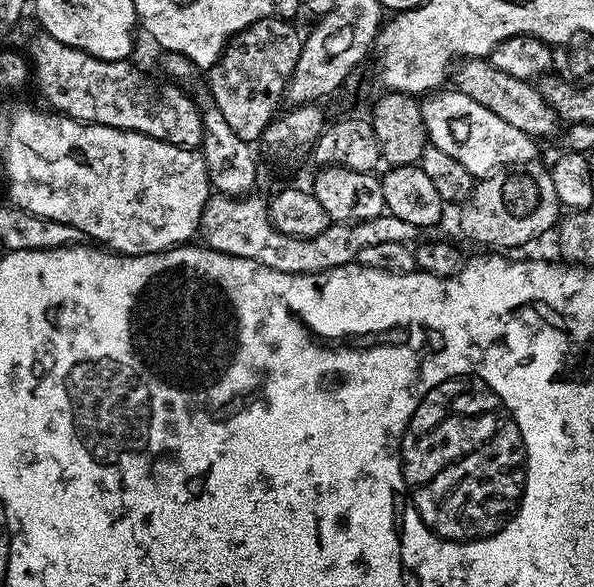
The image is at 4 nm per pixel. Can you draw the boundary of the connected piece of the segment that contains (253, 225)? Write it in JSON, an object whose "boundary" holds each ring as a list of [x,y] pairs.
{"boundary":[[[254,193],[245,197],[211,194],[204,205],[204,213],[198,226],[201,242],[213,251],[255,259],[260,265],[268,265],[280,273],[299,275],[327,271],[355,262],[360,249],[365,249],[368,245],[381,245],[384,241],[410,245],[419,238],[417,235],[420,235],[419,228],[408,225],[408,221],[400,221],[400,217],[383,213],[380,217],[369,219],[367,223],[331,222],[330,227],[314,239],[297,239],[295,236],[282,235],[274,228],[267,200],[257,199],[256,196]]]}

